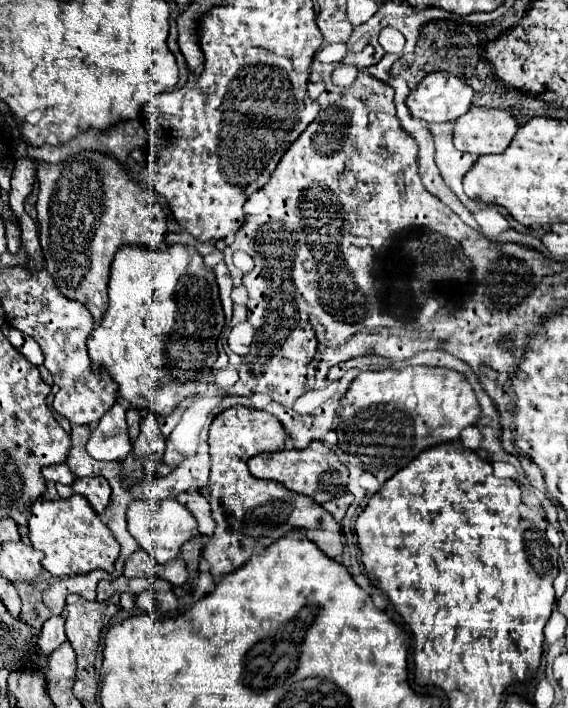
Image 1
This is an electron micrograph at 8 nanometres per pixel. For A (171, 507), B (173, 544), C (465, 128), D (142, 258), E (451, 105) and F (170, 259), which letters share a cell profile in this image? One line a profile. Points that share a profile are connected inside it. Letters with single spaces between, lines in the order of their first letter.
A B
C
D F
E

